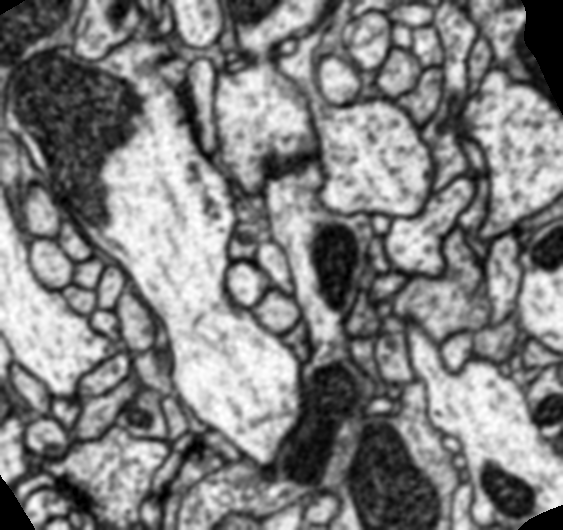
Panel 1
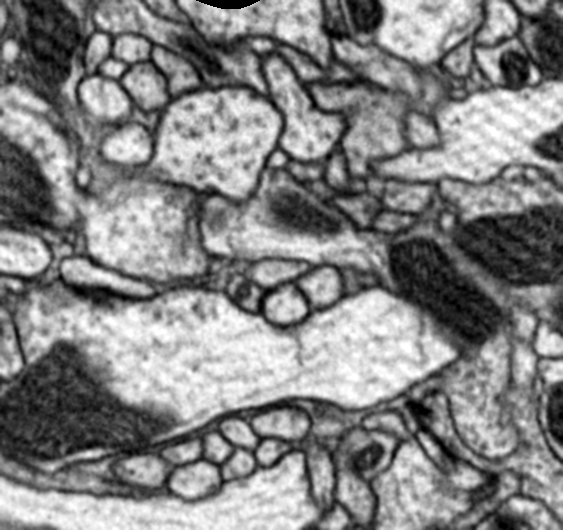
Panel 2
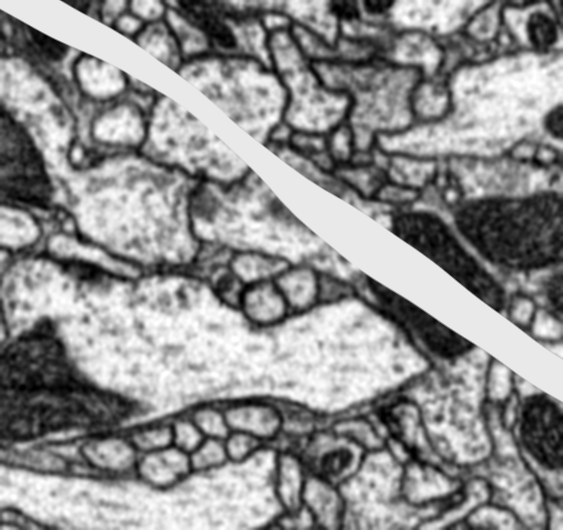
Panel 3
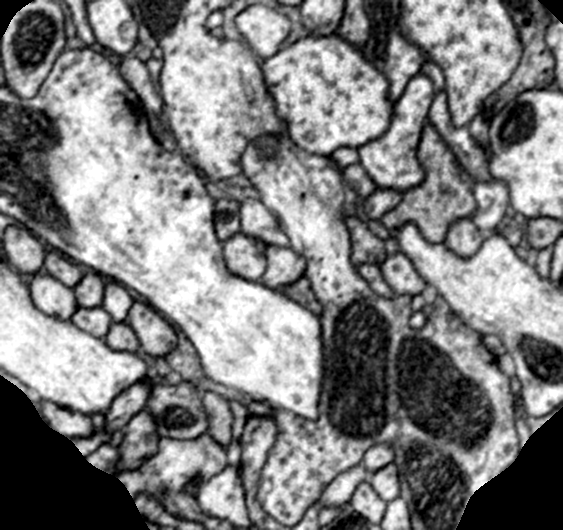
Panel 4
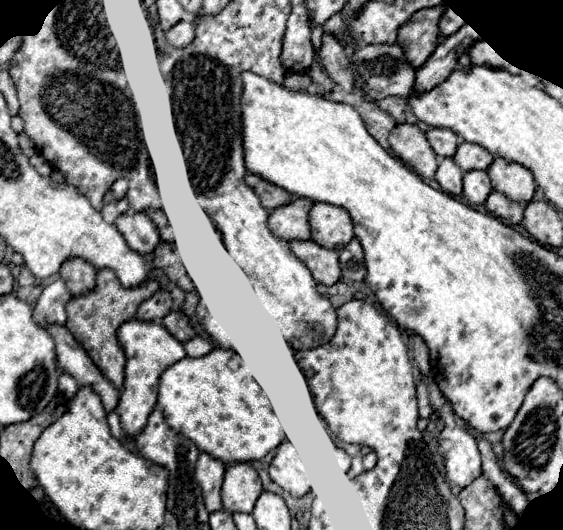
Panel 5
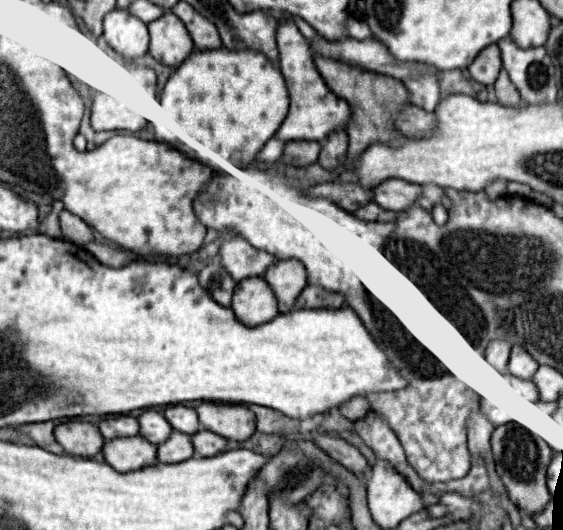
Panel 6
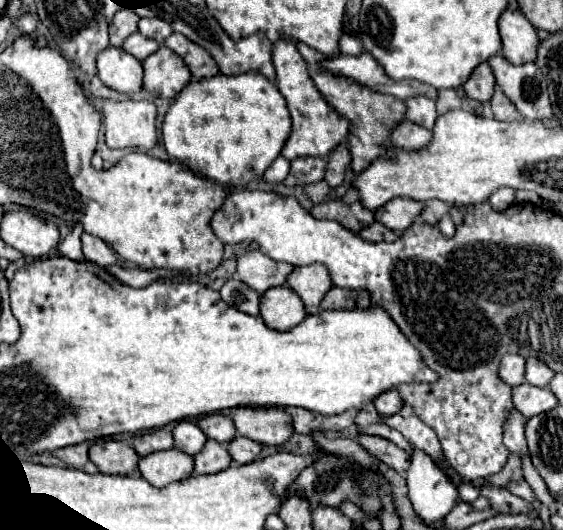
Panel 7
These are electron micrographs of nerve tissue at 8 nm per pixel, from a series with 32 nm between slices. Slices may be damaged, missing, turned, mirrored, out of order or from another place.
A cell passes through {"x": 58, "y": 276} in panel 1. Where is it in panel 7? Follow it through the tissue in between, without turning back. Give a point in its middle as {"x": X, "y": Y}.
{"x": 161, "y": 469}

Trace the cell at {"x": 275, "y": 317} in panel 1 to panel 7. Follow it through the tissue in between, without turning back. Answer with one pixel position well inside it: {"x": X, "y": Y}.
{"x": 312, "y": 283}

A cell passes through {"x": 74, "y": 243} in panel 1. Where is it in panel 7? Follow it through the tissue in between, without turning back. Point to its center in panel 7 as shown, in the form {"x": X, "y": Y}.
{"x": 147, "y": 443}

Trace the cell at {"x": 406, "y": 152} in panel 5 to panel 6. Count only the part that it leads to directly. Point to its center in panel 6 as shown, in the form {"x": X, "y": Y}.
{"x": 231, "y": 422}

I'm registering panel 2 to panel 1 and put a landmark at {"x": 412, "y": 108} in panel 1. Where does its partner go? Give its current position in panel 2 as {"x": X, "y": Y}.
{"x": 183, "y": 86}

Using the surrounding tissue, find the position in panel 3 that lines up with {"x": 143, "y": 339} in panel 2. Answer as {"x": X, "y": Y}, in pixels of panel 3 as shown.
{"x": 125, "y": 320}

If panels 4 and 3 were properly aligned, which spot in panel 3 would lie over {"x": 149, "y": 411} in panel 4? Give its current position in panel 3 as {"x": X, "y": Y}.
{"x": 309, "y": 479}

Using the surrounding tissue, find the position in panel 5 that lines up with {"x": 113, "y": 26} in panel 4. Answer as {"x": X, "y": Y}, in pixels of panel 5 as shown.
{"x": 459, "y": 454}

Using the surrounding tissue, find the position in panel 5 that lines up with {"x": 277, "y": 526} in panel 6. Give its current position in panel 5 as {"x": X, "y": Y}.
{"x": 435, "y": 36}

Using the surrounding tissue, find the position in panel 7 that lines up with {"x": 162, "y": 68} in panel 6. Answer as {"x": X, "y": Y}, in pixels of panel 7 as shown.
{"x": 160, "y": 101}

